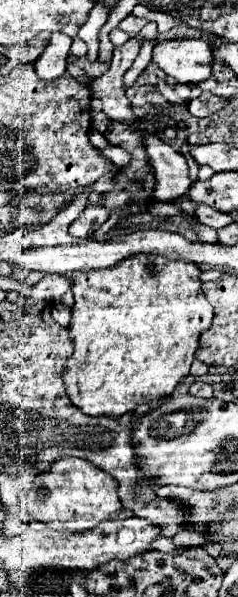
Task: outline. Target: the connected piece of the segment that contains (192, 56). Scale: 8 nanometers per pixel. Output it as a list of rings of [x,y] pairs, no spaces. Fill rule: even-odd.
[[[204,39],[158,41],[152,61],[180,83],[196,85],[212,75],[212,45]]]

